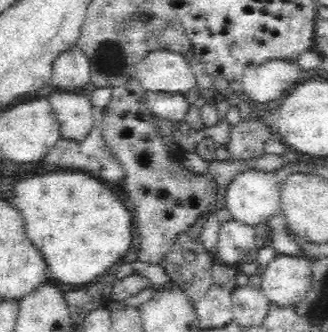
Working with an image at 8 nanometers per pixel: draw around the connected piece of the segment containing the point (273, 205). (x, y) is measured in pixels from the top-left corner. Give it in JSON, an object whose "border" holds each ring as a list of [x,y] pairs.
{"border":[[[246,170],[229,183],[225,199],[234,219],[261,228],[276,221],[281,207],[281,186],[274,172]]]}

